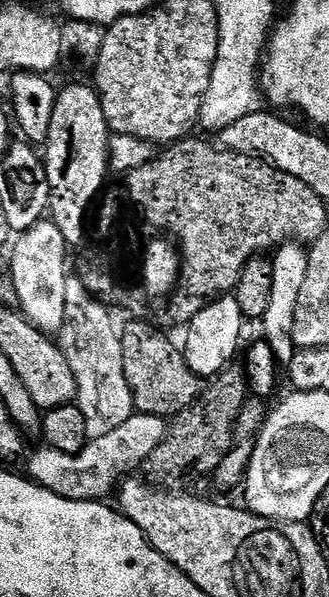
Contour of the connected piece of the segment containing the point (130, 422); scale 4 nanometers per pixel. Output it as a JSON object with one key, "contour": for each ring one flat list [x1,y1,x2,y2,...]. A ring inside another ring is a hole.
{"contour":[[134,413,115,432,86,442,77,454,64,454,58,450,41,448,29,462,28,477,43,490,72,502,99,502,109,497,126,478,140,471,145,462,165,440,167,422,155,415]]}

